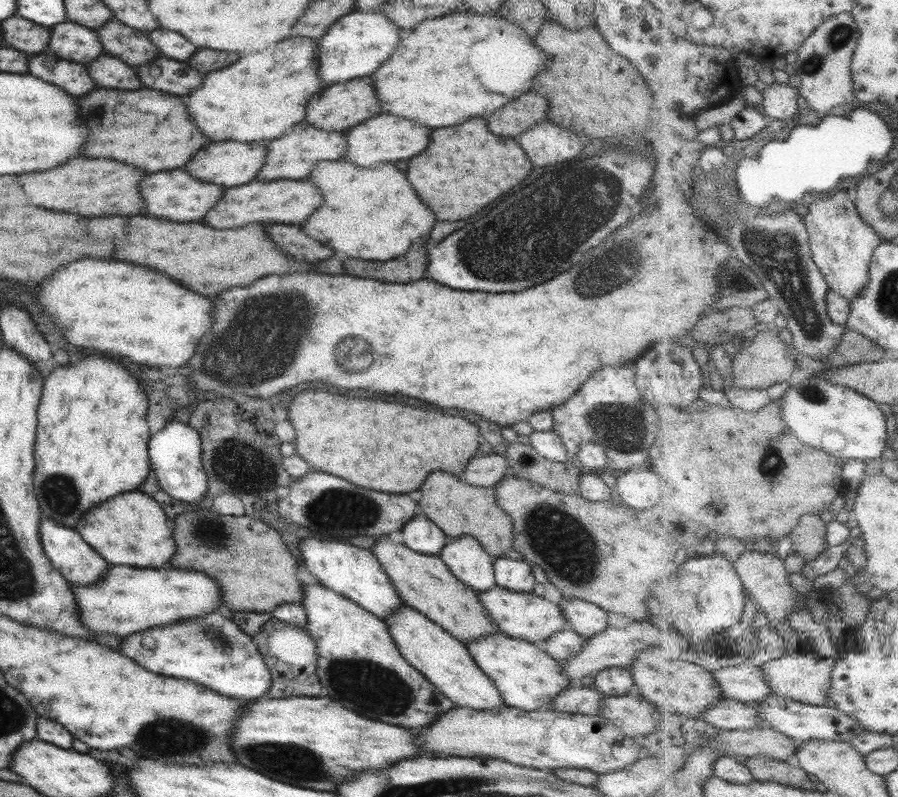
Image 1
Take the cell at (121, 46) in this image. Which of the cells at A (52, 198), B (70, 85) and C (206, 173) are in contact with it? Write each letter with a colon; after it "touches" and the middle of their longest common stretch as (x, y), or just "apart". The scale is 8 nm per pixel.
A: apart
B: apart
C: apart

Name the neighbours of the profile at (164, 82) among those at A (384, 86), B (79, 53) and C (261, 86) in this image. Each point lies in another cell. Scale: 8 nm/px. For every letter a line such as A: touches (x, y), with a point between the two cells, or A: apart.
A: apart
B: apart
C: touches (196, 89)

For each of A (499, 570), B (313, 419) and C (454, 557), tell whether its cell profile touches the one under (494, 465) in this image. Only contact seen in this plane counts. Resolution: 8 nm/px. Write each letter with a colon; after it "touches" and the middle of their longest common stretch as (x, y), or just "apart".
A: apart
B: touches (467, 463)
C: apart

